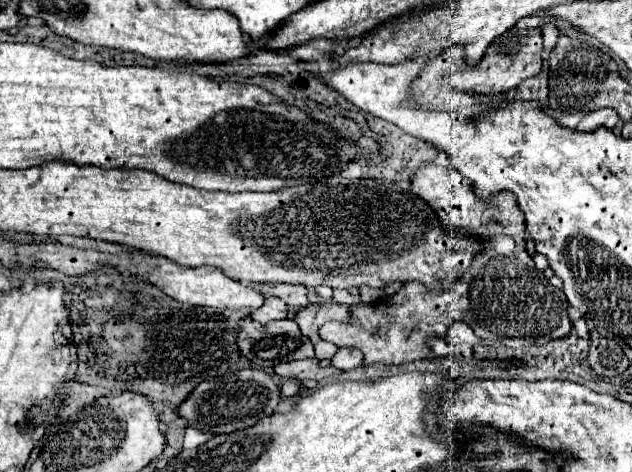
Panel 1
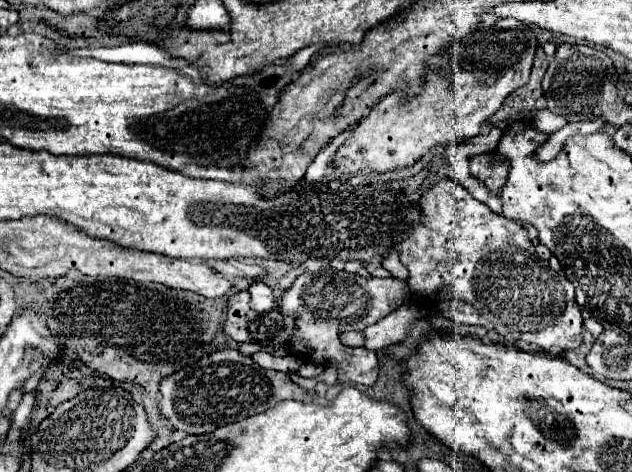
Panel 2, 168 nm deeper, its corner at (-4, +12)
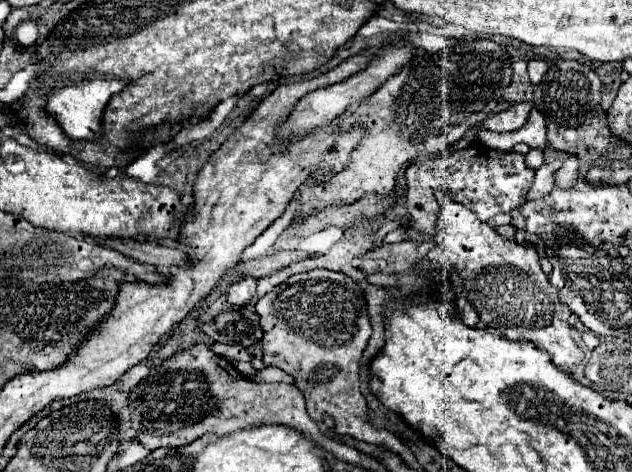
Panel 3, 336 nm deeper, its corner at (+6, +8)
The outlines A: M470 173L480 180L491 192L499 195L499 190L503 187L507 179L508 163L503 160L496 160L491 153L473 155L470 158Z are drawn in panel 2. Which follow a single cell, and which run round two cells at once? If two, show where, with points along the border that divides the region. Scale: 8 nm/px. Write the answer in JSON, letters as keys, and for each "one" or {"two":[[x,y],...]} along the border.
{"A":"one"}

